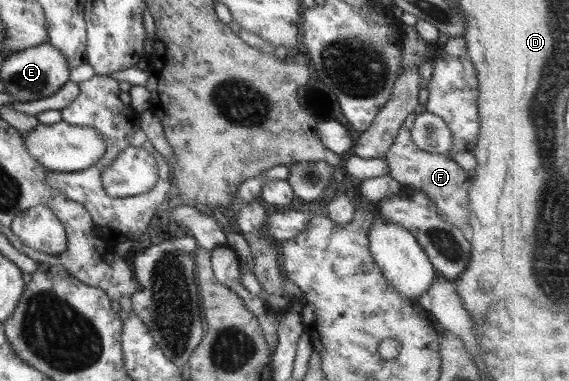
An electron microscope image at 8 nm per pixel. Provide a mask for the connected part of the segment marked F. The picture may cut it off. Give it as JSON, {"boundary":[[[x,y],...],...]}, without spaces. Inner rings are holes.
{"boundary":[[[411,113],[405,118],[394,143],[383,157],[387,160],[388,174],[401,185],[411,186],[427,194],[427,198],[431,198],[431,202],[437,206],[439,216],[457,228],[461,228],[461,231],[465,232],[468,237],[471,219],[469,186],[471,186],[471,178],[475,171],[463,171],[459,163],[447,154],[429,153],[419,149],[413,143],[410,132],[415,117],[416,114]]]}

